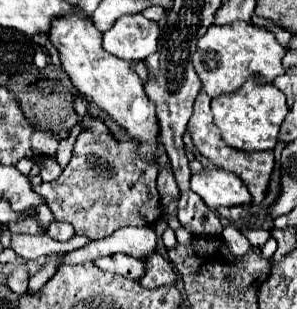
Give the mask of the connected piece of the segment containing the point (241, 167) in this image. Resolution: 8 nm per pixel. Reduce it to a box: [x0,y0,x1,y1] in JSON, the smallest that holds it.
[188,92,274,202]

